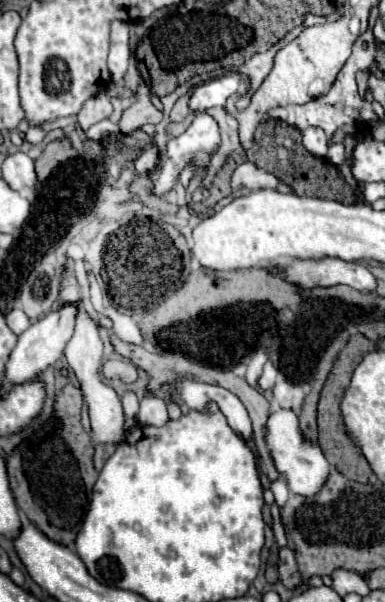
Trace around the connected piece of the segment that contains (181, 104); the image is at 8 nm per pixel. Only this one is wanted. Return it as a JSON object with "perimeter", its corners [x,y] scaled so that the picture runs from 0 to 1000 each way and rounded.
{"perimeter":[[[488,156],[460,166],[447,179],[447,186],[442,186],[442,199],[447,199],[447,203],[468,203],[468,199],[478,199],[478,193],[491,188],[488,168]]]}

